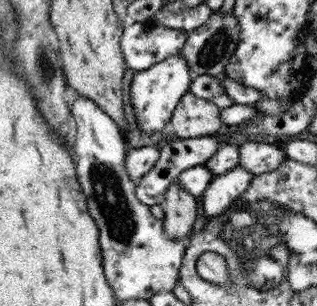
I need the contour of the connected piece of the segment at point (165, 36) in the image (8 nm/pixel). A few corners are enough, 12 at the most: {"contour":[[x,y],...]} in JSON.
{"contour":[[150,22],[124,27],[135,72],[180,54],[189,33]]}

